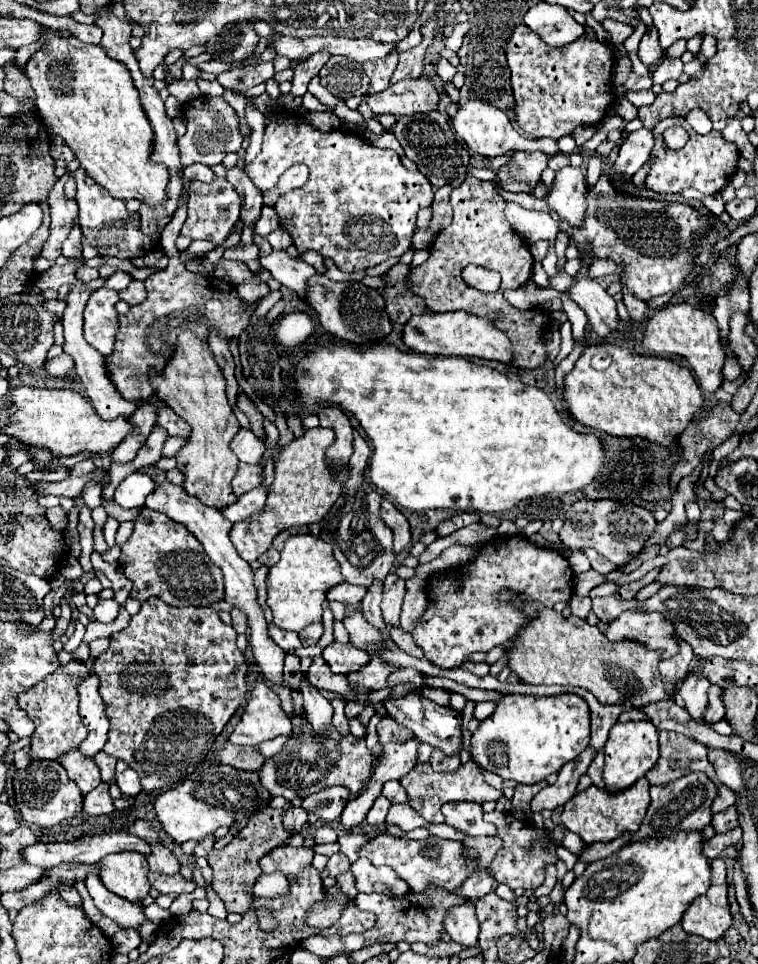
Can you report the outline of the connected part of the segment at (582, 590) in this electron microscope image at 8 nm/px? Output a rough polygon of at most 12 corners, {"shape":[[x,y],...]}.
{"shape":[[596,570],[582,572],[574,578],[574,592],[588,596],[604,580]]}

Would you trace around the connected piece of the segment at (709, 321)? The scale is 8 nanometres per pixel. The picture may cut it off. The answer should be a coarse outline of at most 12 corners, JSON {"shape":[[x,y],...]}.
{"shape":[[678,302],[644,324],[642,346],[684,356],[704,392],[726,354],[710,312]]}

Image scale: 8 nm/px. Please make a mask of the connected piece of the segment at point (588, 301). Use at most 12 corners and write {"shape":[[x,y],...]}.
{"shape":[[582,258],[570,298],[586,312],[592,330],[608,336],[620,326],[614,298],[586,272]]}

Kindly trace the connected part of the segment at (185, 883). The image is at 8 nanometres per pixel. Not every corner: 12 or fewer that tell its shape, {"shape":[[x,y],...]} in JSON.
{"shape":[[148,874],[160,894],[192,892],[196,884],[180,874]]}

